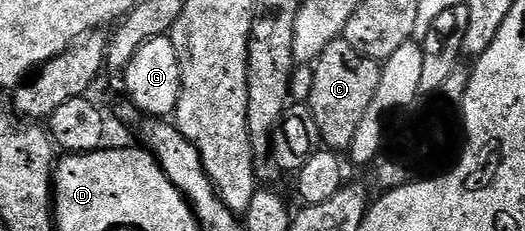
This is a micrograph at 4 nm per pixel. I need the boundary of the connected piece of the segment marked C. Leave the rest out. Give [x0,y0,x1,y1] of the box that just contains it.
[307,40,381,152]

